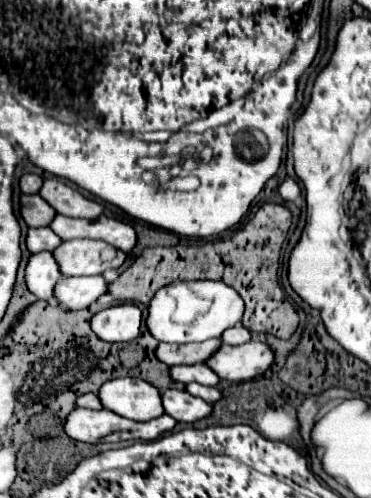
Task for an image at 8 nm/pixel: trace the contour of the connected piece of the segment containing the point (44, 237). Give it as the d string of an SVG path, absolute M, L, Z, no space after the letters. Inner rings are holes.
M46 226L46 228L28 228L28 234L26 234L26 246L32 254L36 252L42 252L42 250L48 250L52 252L54 248L58 248L62 244L62 240Z

